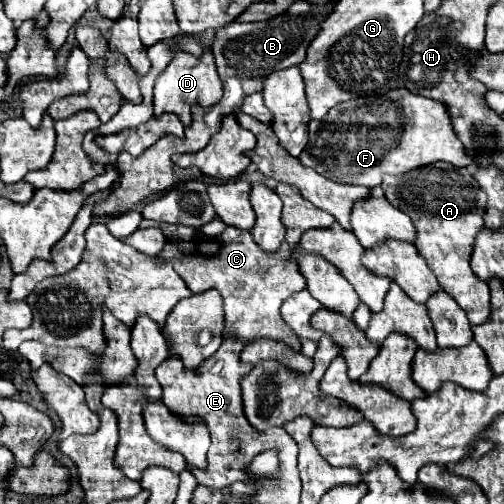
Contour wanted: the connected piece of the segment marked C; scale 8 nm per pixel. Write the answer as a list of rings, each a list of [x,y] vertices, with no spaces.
[[[227,227],[215,239],[197,237],[187,243],[175,239],[167,241],[159,257],[173,265],[173,269],[185,279],[191,293],[203,293],[209,289],[217,289],[221,293],[225,311],[223,337],[239,339],[245,345],[259,337],[269,337],[285,343],[293,351],[299,351],[299,339],[285,327],[279,315],[281,303],[305,287],[305,277],[289,259],[289,251],[289,245],[281,243],[275,253],[265,253],[253,241],[249,231]]]

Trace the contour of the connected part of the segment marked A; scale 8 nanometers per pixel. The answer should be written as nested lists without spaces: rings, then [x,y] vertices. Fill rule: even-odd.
[[[433,163],[427,169],[405,173],[401,177],[385,175],[381,189],[385,191],[385,197],[393,207],[405,211],[411,217],[413,225],[417,227],[415,247],[425,257],[441,287],[467,313],[471,325],[481,325],[489,321],[489,285],[479,281],[469,267],[473,241],[483,227],[487,205],[487,197],[475,181],[475,169],[457,169],[449,163]]]

